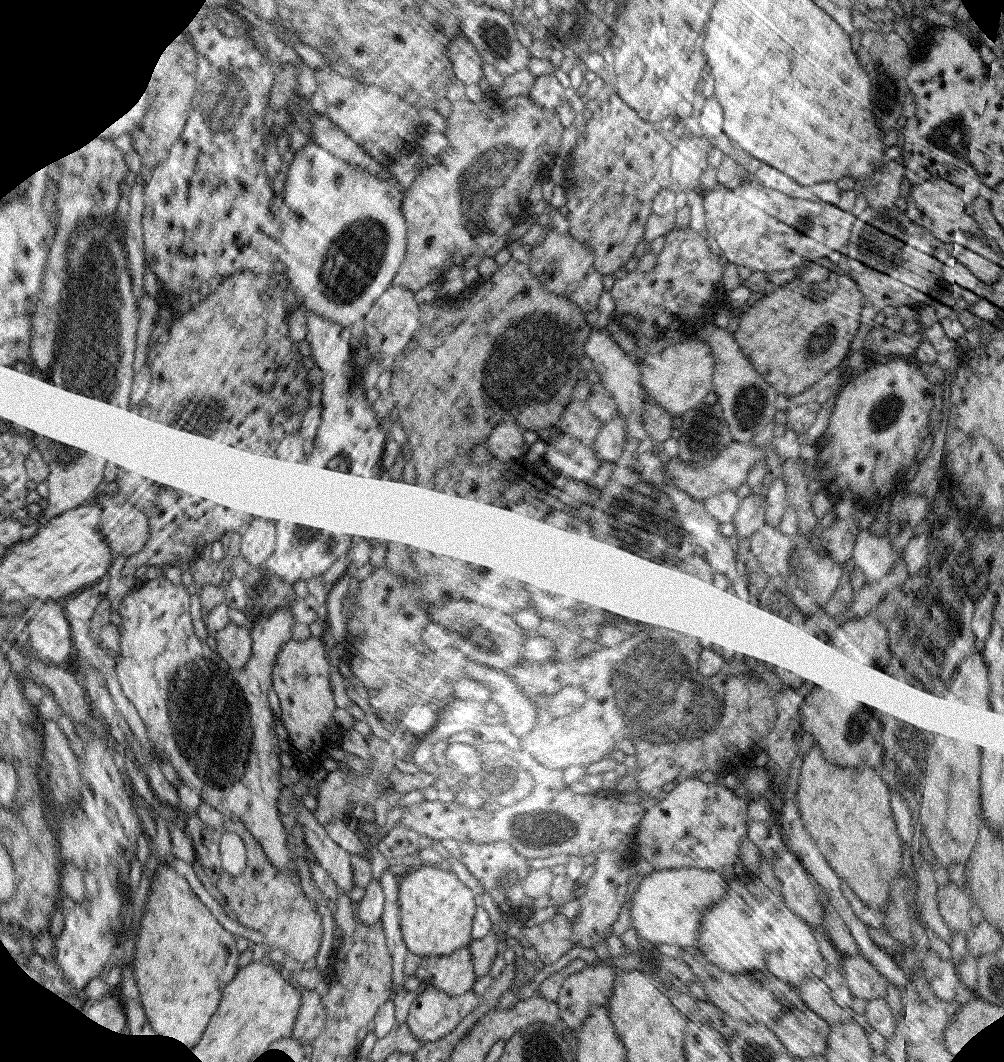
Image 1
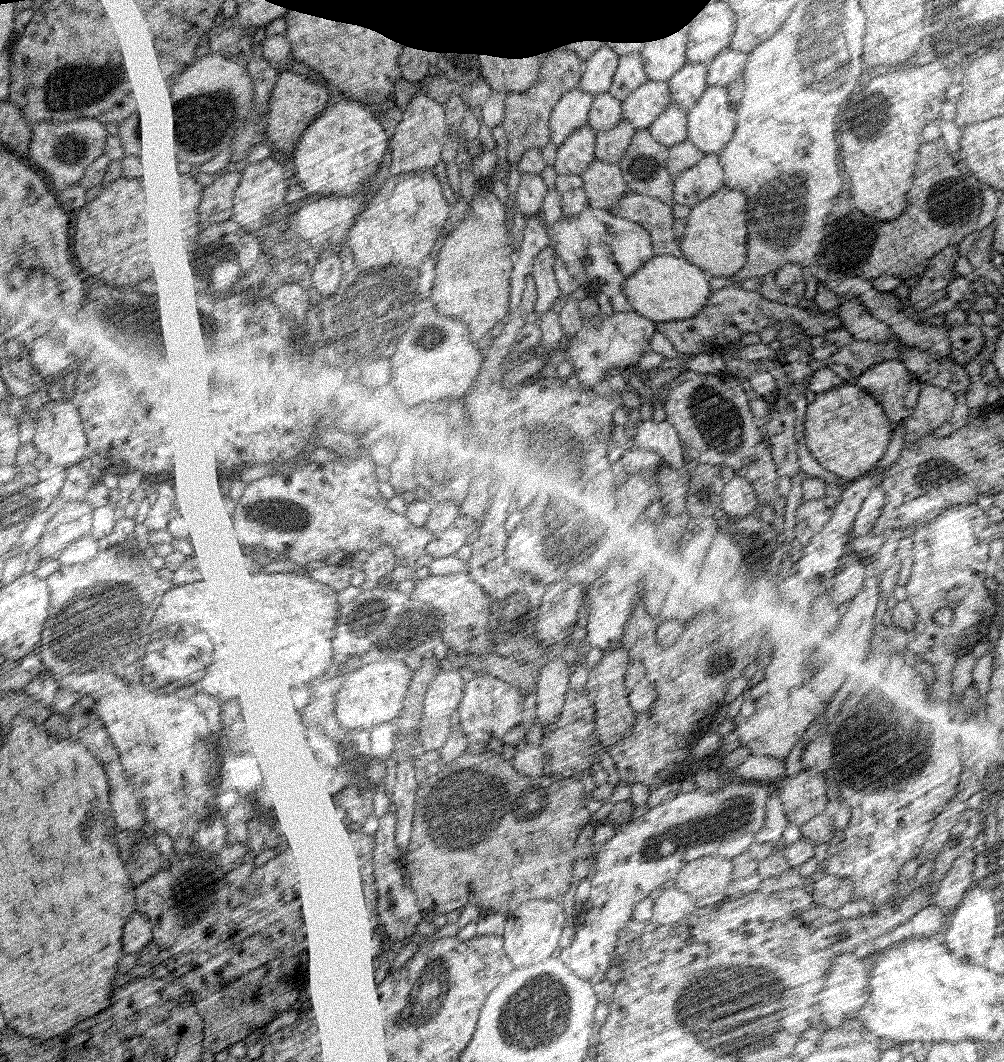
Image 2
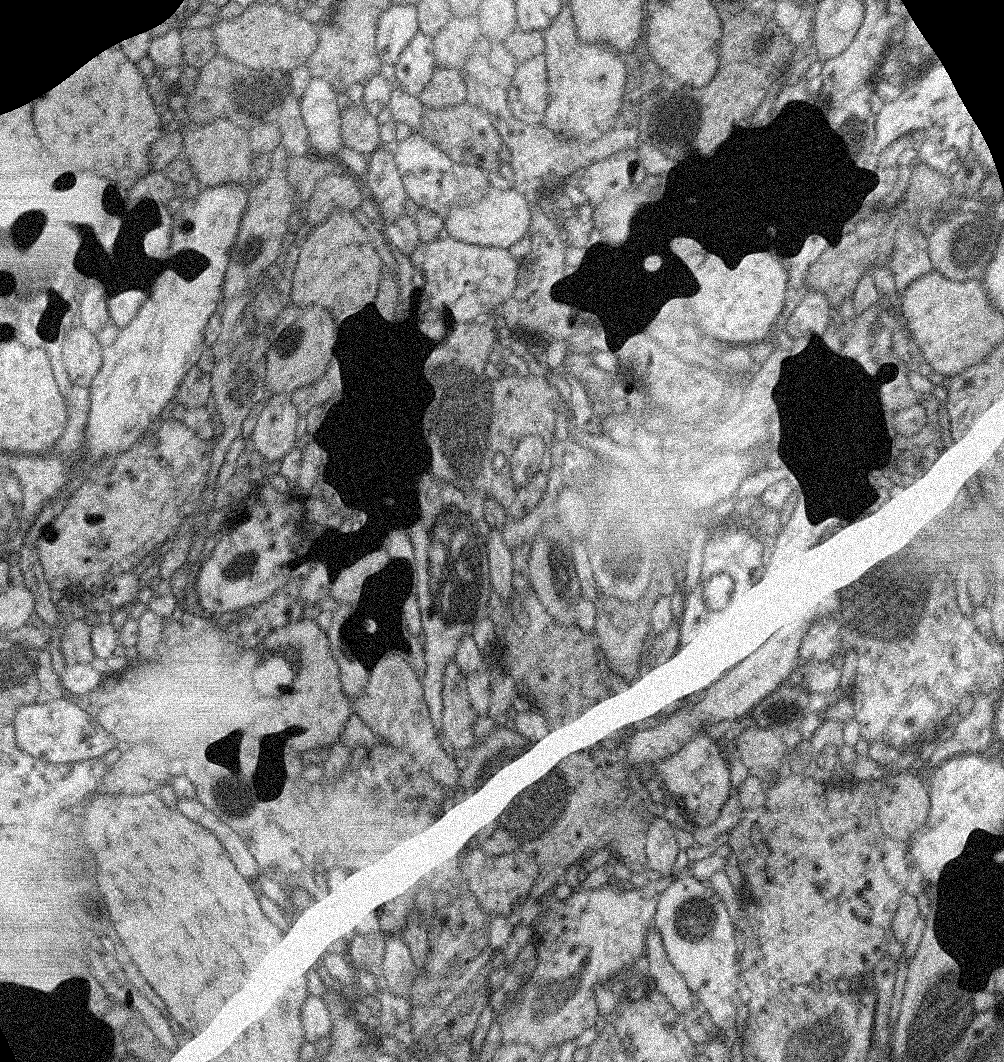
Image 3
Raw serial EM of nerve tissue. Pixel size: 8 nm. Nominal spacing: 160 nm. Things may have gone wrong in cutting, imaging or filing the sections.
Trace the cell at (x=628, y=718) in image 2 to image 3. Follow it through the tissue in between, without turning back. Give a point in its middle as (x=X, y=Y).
(x=552, y=571)

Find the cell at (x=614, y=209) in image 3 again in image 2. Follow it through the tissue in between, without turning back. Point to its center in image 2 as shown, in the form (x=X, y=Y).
(x=784, y=286)

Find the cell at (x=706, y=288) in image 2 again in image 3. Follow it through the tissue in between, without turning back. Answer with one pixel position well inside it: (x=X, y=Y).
(x=498, y=220)

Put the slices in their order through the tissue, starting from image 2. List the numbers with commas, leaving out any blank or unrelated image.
2, 1, 3

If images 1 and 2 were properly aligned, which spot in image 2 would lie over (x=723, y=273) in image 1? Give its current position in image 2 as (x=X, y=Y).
(x=232, y=753)

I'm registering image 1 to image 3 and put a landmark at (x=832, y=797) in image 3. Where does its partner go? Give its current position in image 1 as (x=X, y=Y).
(x=206, y=521)

